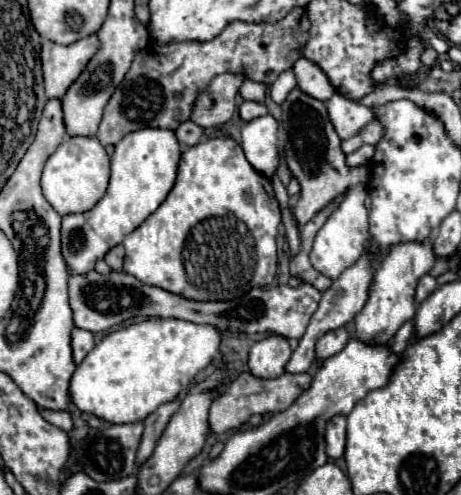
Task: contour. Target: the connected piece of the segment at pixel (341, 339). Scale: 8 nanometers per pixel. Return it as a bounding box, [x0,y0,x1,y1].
[317,328,349,360]

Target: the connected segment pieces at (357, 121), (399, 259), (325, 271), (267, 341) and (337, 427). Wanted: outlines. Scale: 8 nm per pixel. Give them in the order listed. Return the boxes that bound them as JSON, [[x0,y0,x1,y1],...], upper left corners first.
[[327,94,375,140],[353,242,435,346],[311,184,369,280],[249,334,289,378],[325,414,347,458]]

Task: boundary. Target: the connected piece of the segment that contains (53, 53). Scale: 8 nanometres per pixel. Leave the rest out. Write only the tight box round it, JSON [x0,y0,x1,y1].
[41,34,101,98]

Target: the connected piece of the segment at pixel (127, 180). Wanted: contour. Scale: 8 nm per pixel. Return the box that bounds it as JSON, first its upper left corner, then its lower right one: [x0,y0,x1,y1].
[61,128,181,274]

